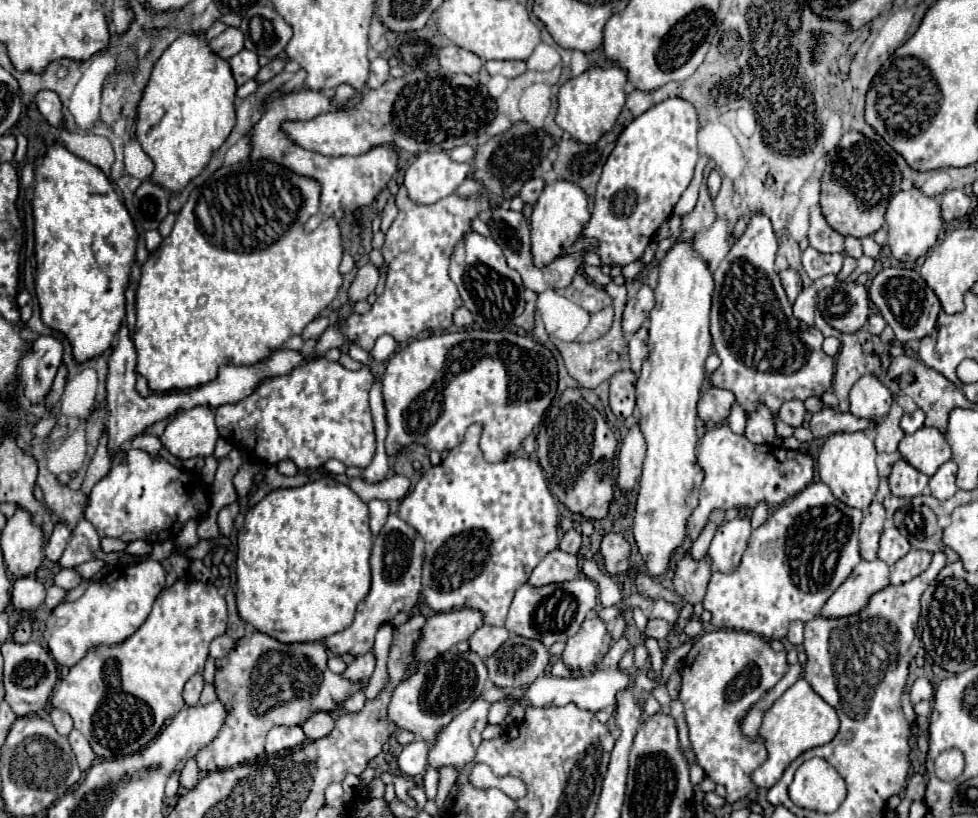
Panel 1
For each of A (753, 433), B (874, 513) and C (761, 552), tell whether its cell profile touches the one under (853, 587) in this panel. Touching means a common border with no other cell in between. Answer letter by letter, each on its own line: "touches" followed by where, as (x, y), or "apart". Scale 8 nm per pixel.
A: apart
B: touches (869, 560)
C: touches (838, 586)

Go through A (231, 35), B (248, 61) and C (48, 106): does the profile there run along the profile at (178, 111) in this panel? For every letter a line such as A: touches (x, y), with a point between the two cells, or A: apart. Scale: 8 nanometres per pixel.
A: touches (215, 53)
B: touches (231, 73)
C: apart

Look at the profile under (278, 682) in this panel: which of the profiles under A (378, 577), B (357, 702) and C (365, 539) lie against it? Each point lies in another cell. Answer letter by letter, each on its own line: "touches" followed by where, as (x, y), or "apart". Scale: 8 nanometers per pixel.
A: touches (326, 648)
B: touches (351, 697)
C: touches (284, 642)

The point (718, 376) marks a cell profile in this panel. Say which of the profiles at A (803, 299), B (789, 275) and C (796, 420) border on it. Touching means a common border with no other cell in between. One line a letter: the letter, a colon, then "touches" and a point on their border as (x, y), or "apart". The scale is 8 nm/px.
A: touches (799, 319)
B: touches (785, 291)
C: touches (787, 401)

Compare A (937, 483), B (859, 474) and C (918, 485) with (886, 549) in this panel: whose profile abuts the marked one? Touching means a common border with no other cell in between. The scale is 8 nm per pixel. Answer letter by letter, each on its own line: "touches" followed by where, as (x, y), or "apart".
A: apart
B: apart
C: apart

